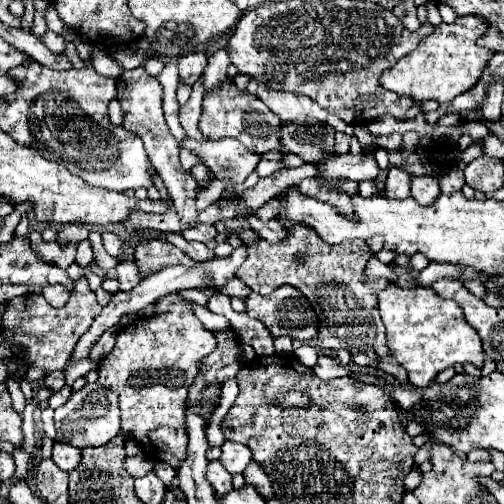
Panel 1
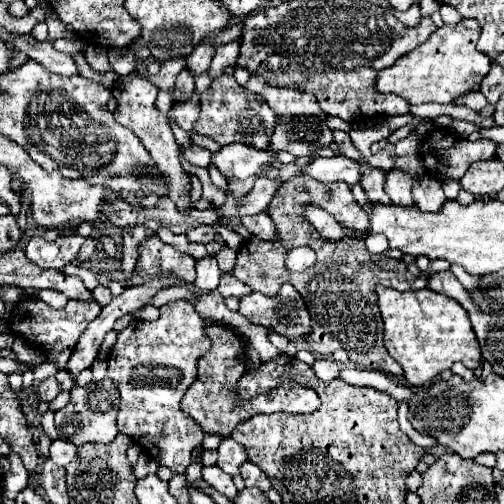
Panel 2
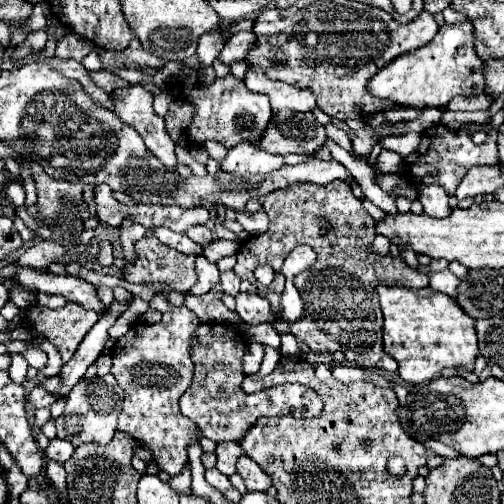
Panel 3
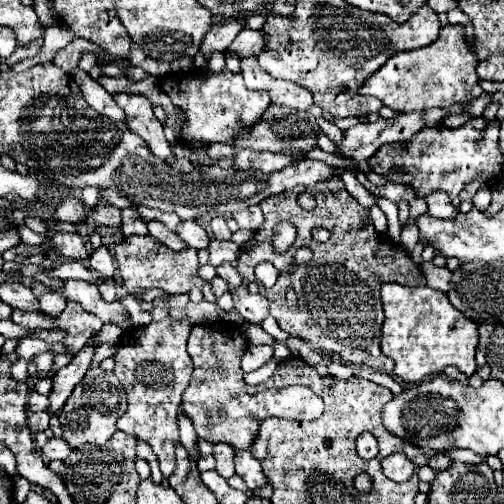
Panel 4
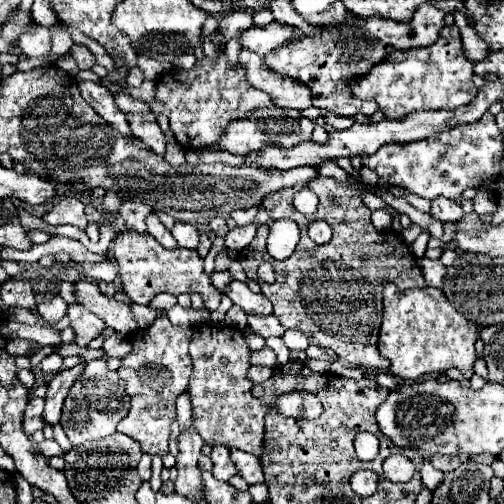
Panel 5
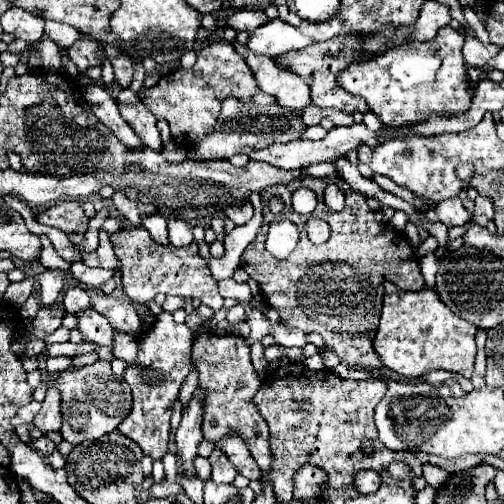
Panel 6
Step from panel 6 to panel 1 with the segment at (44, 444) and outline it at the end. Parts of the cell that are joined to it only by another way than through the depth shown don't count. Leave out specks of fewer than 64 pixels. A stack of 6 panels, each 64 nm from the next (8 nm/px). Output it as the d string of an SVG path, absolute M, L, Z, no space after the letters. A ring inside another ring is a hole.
M58 440L54 442L54 450L52 450L52 460L60 470L74 470L80 464L80 450L72 448L70 444L60 444Z

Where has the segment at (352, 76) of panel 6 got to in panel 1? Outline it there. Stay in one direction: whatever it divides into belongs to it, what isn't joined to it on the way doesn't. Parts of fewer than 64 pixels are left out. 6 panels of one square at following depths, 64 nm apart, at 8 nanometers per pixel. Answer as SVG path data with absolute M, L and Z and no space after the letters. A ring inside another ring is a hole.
M476 16L458 18L454 24L440 24L434 28L430 36L426 36L416 50L402 56L396 66L388 68L380 76L380 84L400 96L410 96L416 102L436 100L440 104L452 102L458 94L468 92L476 86L486 68L492 52L480 48L476 40L486 32L488 24L484 24Z

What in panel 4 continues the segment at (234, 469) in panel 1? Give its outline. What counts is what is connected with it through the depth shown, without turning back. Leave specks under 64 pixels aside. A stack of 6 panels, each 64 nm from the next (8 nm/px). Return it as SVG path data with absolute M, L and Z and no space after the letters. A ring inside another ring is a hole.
M216 444L214 446L214 458L216 458L216 472L222 478L230 478L234 476L234 448L230 448L228 444Z

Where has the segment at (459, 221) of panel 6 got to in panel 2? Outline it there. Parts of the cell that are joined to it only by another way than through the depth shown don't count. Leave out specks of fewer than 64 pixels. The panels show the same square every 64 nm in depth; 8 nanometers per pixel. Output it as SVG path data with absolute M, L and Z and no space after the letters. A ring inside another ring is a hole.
M430 178L416 180L412 188L412 196L414 196L414 204L424 212L440 212L440 206L444 206L446 200L442 184Z

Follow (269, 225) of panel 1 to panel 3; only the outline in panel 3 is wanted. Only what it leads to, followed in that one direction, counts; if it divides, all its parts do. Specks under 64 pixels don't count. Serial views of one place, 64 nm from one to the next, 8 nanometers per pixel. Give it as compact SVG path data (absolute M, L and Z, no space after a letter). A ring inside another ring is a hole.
M262 210L252 212L252 214L248 214L248 212L236 212L236 220L238 220L238 222L242 224L242 228L244 228L246 232L250 232L252 236L264 234L264 232L268 230L268 216L266 216Z

